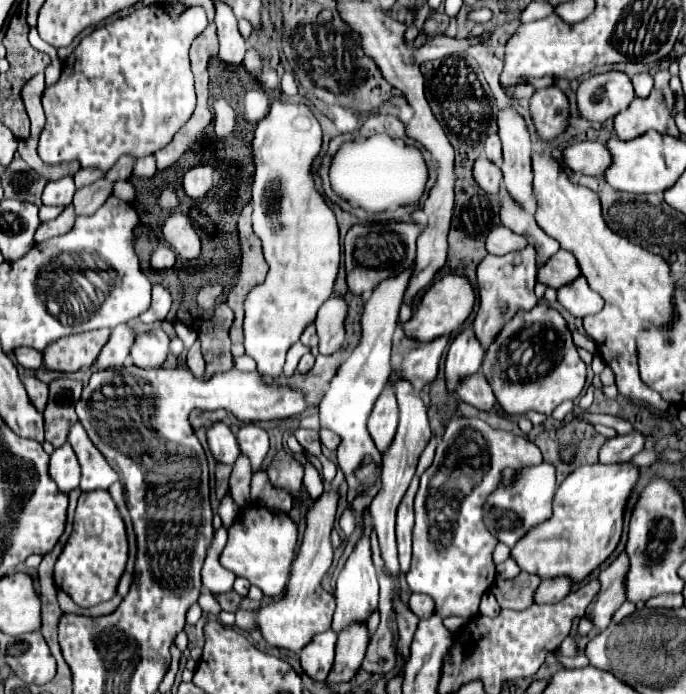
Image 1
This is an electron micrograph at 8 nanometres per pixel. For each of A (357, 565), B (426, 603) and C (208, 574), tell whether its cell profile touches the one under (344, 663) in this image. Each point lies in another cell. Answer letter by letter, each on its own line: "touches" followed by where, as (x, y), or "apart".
A: touches (350, 624)
B: apart
C: apart

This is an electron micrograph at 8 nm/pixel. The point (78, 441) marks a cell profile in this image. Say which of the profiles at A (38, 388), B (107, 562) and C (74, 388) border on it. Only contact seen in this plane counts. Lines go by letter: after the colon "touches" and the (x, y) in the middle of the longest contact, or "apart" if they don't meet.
A: apart
B: touches (95, 489)
C: touches (69, 431)

